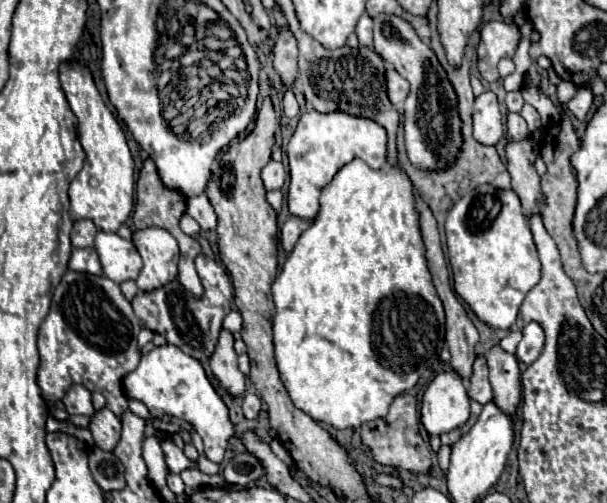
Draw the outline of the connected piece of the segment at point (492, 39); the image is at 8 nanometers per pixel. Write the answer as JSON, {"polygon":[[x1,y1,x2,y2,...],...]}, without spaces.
{"polygon":[[489,22,481,26,481,42,477,46,479,72,487,82,499,78,497,62,501,58,511,58,519,44,519,28,515,24]]}

